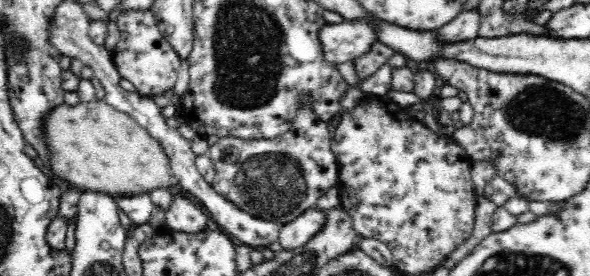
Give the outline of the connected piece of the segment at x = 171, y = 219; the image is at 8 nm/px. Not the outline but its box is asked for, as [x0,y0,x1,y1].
[165,195,207,234]

